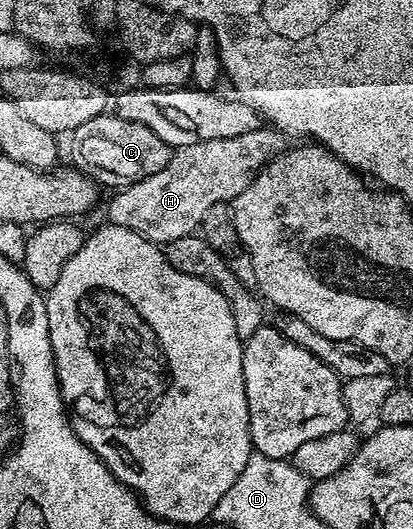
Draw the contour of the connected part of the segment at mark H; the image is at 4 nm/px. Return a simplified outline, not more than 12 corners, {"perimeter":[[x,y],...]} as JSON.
{"perimeter":[[269,125],[179,147],[105,218],[159,245],[287,149]]}

